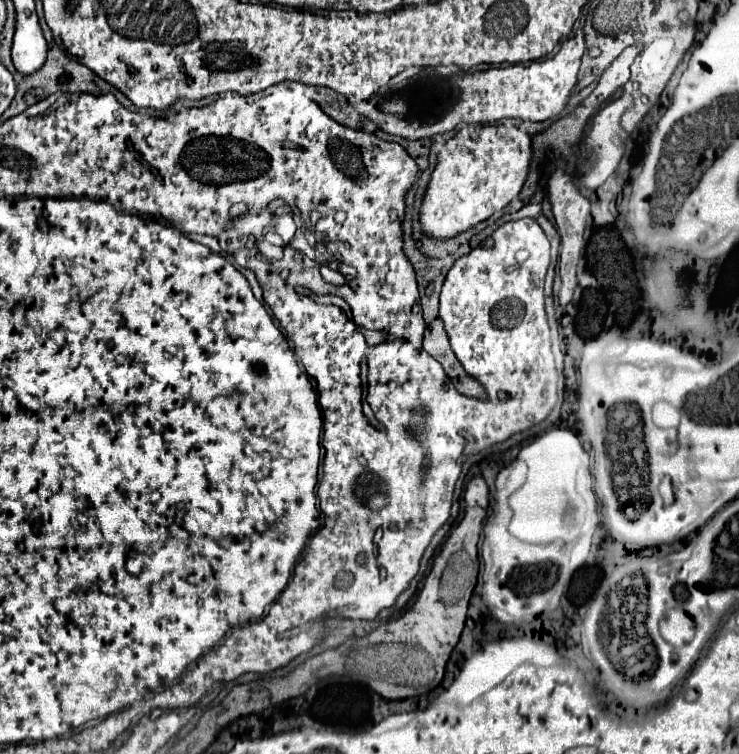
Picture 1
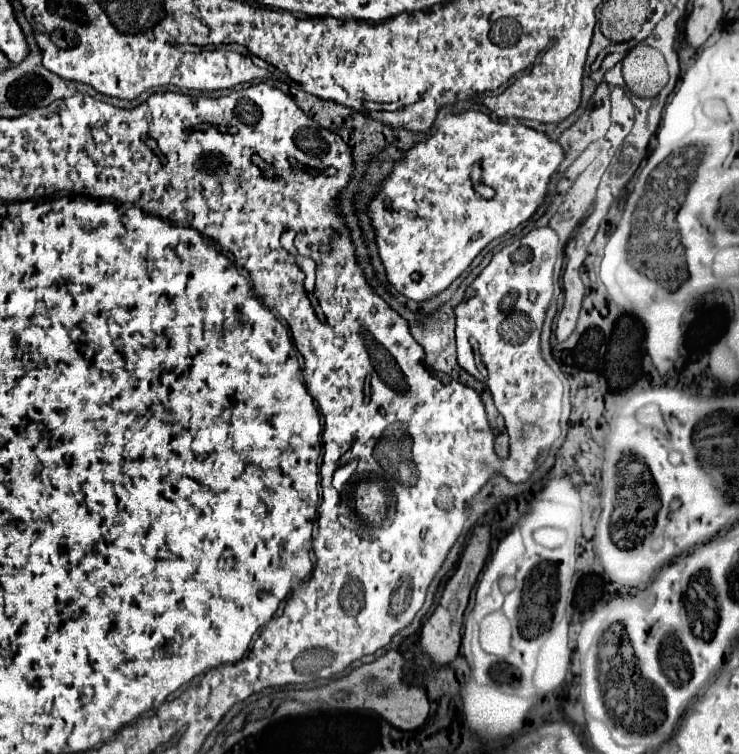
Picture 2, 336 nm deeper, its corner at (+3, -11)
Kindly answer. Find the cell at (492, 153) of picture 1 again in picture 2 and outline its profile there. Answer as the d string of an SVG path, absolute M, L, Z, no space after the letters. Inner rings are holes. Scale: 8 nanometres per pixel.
M467 110L461 114L439 114L437 126L429 132L427 142L419 142L409 150L409 156L393 168L393 174L369 206L371 224L377 234L379 256L387 270L389 282L403 296L415 302L429 300L431 296L443 292L491 240L503 236L505 232L531 218L531 214L545 200L549 178L561 160L563 150L557 142L523 124L495 122L489 118L489 114L477 110ZM475 162L481 162L483 184L495 190L493 200L479 198L471 188L469 168ZM385 200L391 202L393 210L387 210ZM413 272L419 272L421 280L413 280Z

